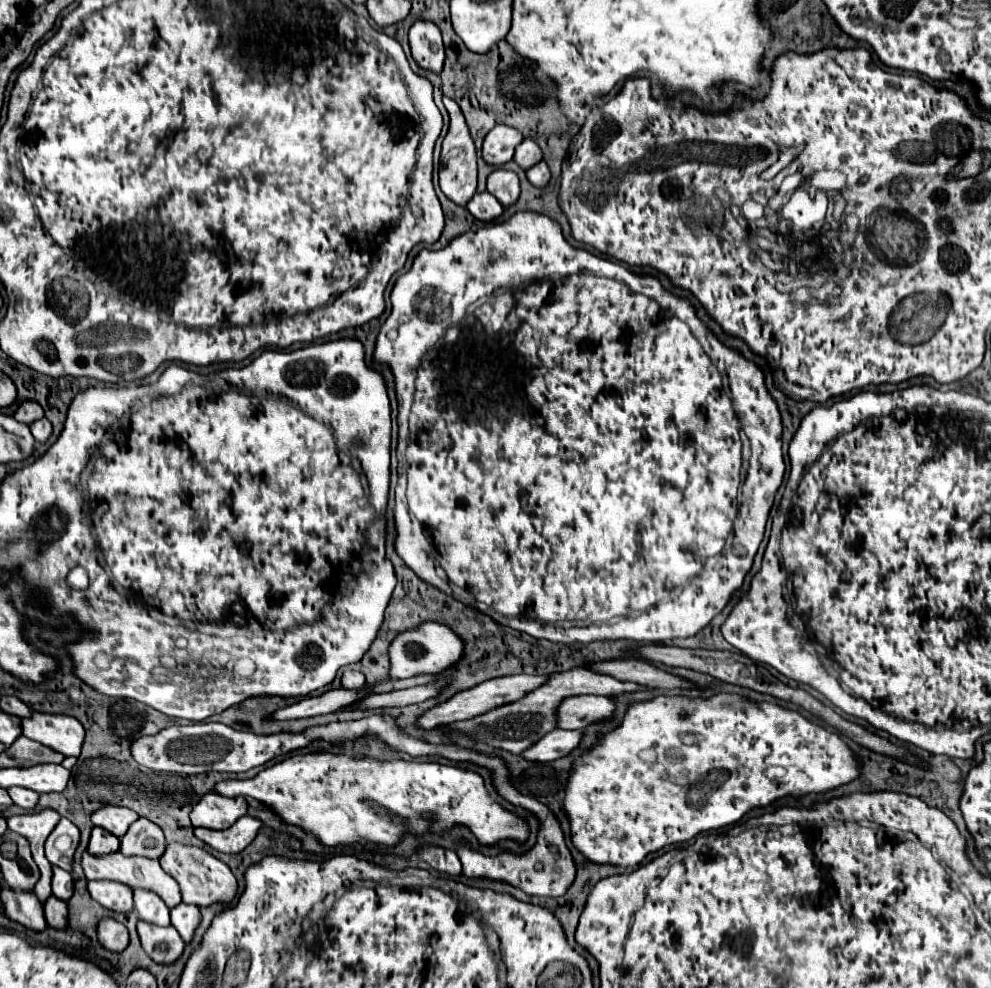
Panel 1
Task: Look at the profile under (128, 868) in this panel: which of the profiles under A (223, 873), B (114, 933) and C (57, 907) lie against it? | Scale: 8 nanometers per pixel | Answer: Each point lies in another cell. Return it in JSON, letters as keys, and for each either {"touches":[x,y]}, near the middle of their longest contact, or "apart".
{"A":{"touches":[172,878]},"B":"apart","C":"apart"}

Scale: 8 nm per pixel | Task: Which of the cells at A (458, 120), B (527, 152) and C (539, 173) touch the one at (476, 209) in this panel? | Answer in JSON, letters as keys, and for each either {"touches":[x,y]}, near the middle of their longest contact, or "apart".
{"A":{"touches":[469,200]},"B":"apart","C":"apart"}

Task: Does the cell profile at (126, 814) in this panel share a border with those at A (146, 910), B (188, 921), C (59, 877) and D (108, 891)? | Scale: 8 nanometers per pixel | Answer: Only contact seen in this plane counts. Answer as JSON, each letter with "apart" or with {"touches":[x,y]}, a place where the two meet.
{"A":"apart","B":"apart","C":"apart","D":"apart"}

